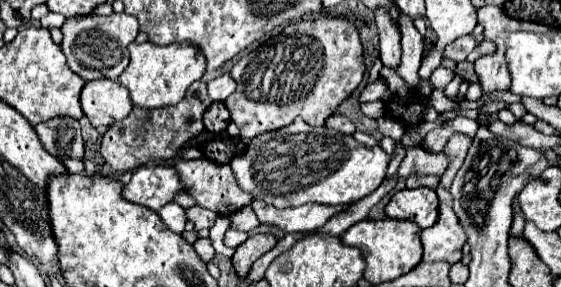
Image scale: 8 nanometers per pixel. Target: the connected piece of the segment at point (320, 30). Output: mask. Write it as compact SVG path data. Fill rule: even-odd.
M326 16L288 24L278 36L242 56L230 74L238 86L224 104L240 128L242 142L248 144L254 136L284 128L296 118L322 126L362 82L364 58L358 28L346 18Z

